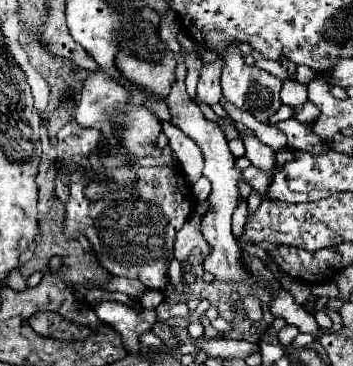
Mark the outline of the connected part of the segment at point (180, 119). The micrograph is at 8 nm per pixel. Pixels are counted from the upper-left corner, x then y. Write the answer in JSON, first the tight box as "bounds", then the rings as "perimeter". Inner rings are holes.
{"bounds":[163,55,259,287],"perimeter":[[[179,55],[179,57],[177,57],[177,77],[175,77],[175,83],[171,85],[171,91],[169,91],[169,95],[167,95],[163,101],[167,103],[167,107],[169,107],[171,115],[173,115],[173,123],[175,123],[185,135],[189,135],[191,139],[195,139],[197,145],[201,147],[203,157],[205,157],[203,175],[213,183],[213,191],[211,191],[211,195],[209,195],[209,199],[207,199],[207,201],[211,203],[211,207],[209,207],[209,211],[207,211],[207,215],[205,215],[205,219],[203,219],[203,223],[201,223],[201,231],[203,231],[207,243],[213,247],[213,251],[211,251],[211,255],[203,261],[203,269],[205,269],[207,273],[211,273],[211,275],[213,275],[215,279],[219,279],[219,281],[231,281],[231,283],[243,281],[243,283],[247,283],[249,287],[259,287],[259,281],[251,279],[251,277],[247,275],[247,271],[243,269],[243,265],[241,265],[241,247],[239,247],[239,243],[235,241],[235,237],[233,237],[233,233],[231,233],[231,215],[233,215],[235,207],[239,205],[239,197],[241,197],[239,191],[237,191],[237,183],[239,183],[239,179],[241,179],[241,173],[239,173],[239,169],[235,169],[235,157],[231,155],[229,145],[227,145],[227,139],[225,139],[225,135],[221,133],[219,125],[213,123],[213,121],[207,121],[207,119],[203,117],[201,109],[199,109],[199,107],[191,101],[191,97],[187,95],[187,91],[185,91],[185,75],[187,75],[187,65],[185,65],[183,57]]]}

